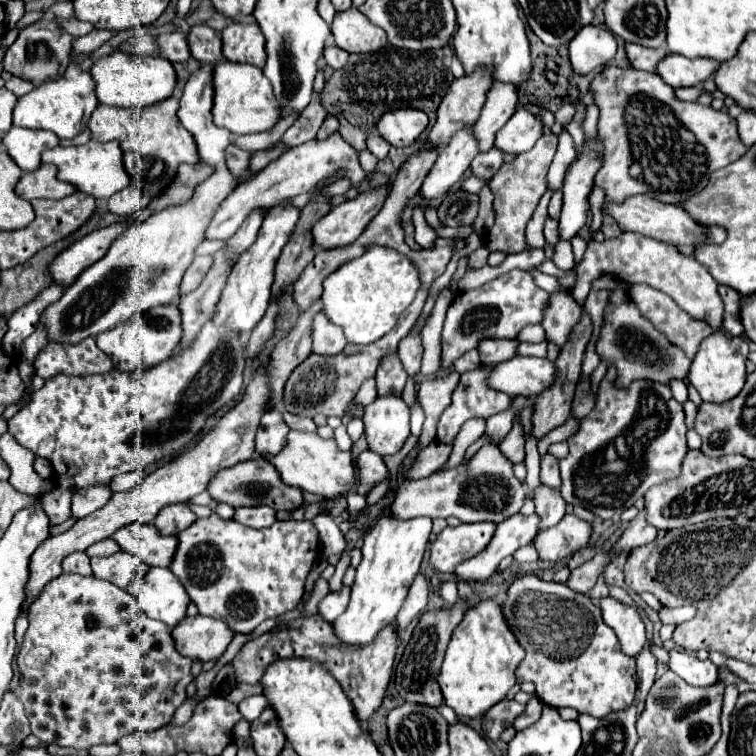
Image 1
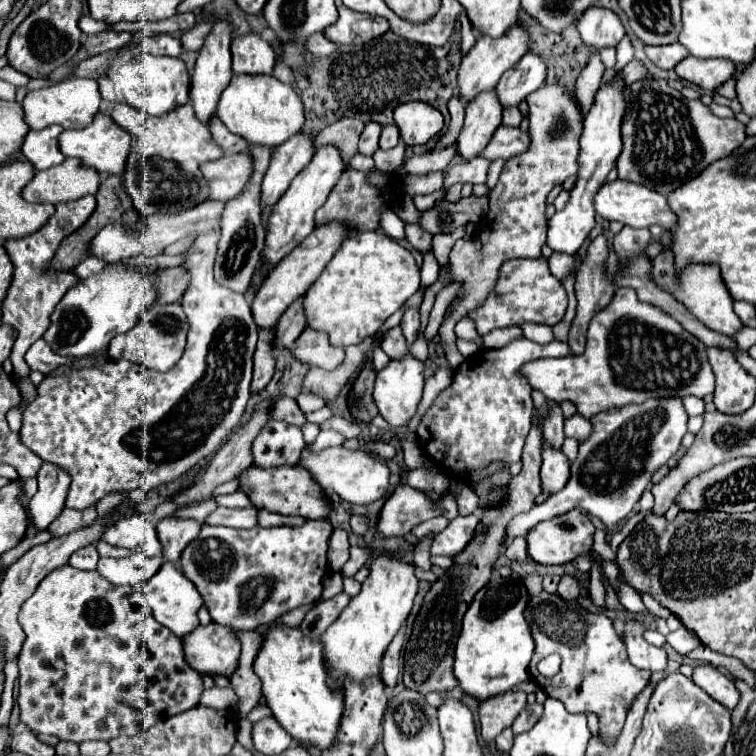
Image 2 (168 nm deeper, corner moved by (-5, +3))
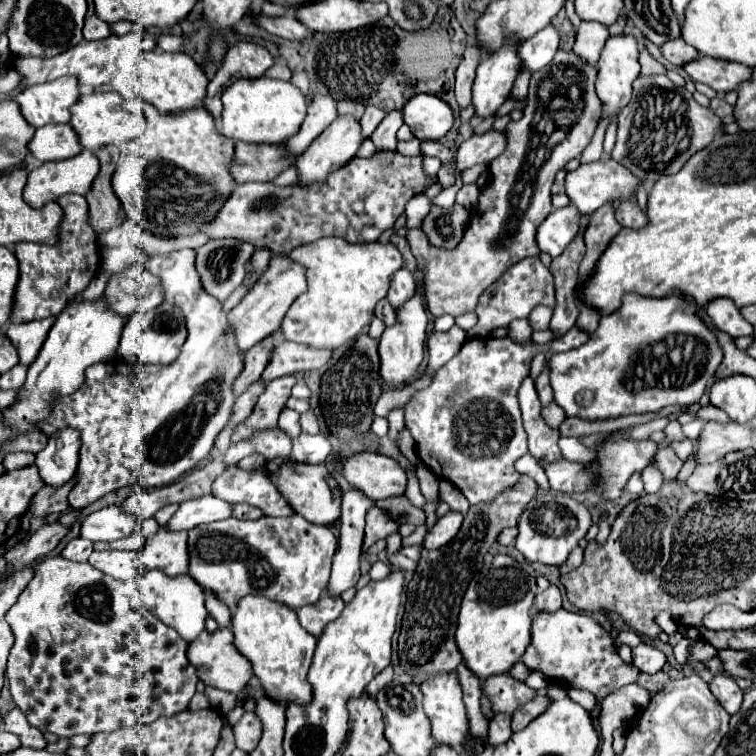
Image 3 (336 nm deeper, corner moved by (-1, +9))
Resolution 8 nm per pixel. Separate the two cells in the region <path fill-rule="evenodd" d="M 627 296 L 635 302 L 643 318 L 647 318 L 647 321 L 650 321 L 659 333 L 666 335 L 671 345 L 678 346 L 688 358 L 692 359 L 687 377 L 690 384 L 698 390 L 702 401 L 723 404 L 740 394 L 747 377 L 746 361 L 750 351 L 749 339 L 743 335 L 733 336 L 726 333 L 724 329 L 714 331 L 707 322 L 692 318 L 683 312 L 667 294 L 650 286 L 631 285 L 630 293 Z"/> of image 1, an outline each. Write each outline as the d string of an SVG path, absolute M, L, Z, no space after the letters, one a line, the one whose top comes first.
M644 284L631 285L630 293L627 296L635 302L635 306L639 308L643 318L647 318L647 321L650 321L659 333L666 335L667 341L670 341L671 345L678 346L679 349L683 350L688 358L694 359L702 340L715 332L707 322L692 318L692 316L683 312L667 294L650 286Z
M724 329L717 330L702 340L687 376L690 384L698 390L702 401L723 404L740 394L747 377L746 361L750 351L748 342L749 339L743 335L733 336Z

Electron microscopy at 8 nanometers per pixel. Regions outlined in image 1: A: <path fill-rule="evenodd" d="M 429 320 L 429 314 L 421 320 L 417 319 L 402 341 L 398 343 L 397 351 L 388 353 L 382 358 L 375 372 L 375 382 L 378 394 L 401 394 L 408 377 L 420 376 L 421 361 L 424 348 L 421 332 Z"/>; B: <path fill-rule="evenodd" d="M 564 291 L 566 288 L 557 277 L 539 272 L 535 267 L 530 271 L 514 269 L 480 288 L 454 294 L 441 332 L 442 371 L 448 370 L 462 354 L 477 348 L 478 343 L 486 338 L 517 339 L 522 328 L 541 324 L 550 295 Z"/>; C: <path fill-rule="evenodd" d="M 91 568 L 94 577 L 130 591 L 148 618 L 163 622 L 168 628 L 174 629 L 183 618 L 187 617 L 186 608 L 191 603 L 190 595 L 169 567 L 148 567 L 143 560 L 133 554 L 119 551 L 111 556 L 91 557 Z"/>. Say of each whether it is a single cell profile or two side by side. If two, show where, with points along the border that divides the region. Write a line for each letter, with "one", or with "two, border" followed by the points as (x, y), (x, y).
A: two, border (397, 351), (398, 359), (407, 377)
B: two, border (530, 271), (534, 282), (551, 294)
C: two, border (149, 567), (144, 575), (136, 577), (127, 588)

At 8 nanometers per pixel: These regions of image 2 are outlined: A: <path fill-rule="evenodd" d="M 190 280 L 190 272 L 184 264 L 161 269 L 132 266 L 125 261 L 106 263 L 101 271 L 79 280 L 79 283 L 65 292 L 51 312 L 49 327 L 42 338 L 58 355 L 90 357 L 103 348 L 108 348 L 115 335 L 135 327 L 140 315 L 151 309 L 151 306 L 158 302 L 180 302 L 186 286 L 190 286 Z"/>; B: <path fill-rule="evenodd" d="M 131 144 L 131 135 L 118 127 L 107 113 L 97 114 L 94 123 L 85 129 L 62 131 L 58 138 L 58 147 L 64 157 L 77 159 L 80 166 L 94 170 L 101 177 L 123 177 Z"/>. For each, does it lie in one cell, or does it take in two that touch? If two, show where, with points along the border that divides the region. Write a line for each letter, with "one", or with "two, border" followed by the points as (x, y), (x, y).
A: two, border (161, 269), (156, 284), (158, 301)
B: one

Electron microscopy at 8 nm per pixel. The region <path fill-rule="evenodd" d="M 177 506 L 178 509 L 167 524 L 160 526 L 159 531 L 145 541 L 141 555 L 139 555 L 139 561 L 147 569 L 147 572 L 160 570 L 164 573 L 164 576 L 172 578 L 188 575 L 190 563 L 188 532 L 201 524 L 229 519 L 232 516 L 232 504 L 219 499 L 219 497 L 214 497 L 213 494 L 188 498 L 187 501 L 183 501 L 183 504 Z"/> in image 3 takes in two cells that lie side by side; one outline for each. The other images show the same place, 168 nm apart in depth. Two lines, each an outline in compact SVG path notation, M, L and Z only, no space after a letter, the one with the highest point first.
M213 494L188 498L177 506L175 514L164 525L167 532L189 532L201 524L229 519L232 516L232 504L214 497Z
M165 526L151 538L147 538L139 561L147 572L160 570L166 577L189 574L188 532L167 532Z

